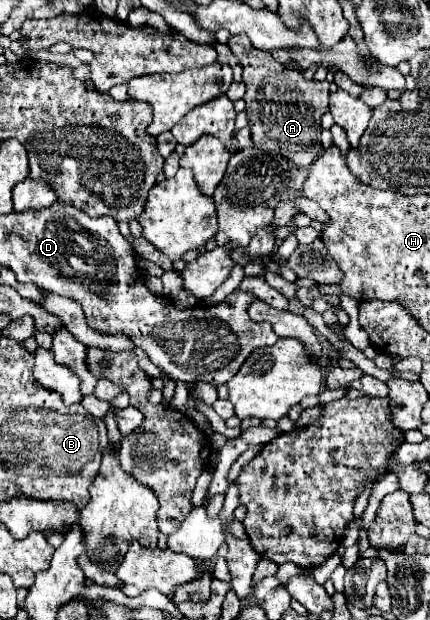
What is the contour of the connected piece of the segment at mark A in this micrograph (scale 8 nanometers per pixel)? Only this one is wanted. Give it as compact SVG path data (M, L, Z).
M232 35L228 41L234 57L242 63L242 81L246 85L244 101L252 143L266 151L278 151L290 165L308 167L320 157L320 117L328 111L330 83L308 81L296 69L286 69L270 53L252 47L248 35Z

